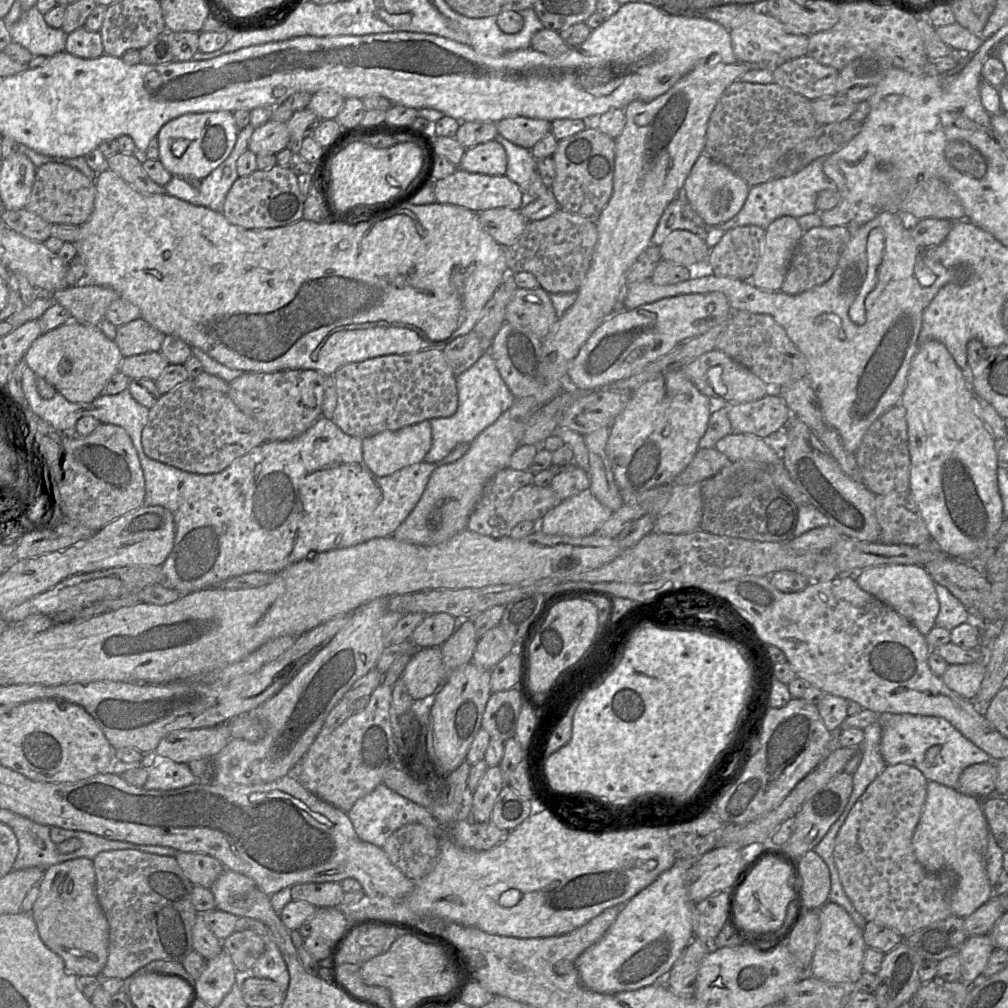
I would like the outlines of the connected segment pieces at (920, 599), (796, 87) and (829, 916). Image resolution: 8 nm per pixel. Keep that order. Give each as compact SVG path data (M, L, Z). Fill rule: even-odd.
M881 565L864 569L856 573L854 577L862 590L894 609L899 615L910 621L924 636L935 626L939 601L935 582L923 566Z
M805 55L774 68L773 81L812 101L835 96L838 75L837 69Z
M827 901L818 909L819 930L809 974L818 979L841 984L855 984L862 975L867 946L863 930L840 905Z

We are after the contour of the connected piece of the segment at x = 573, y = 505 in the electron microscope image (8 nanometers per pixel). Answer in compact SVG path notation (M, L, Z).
M586 489L548 511L537 529L549 535L584 537L594 534L613 514Z

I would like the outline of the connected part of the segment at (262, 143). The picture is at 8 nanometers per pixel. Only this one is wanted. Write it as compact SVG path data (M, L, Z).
M271 119L255 128L248 142L248 149L256 155L276 155L290 146L287 124Z

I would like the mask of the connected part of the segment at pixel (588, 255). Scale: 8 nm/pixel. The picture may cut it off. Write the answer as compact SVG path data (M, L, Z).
M559 208L542 220L528 222L517 241L504 247L508 272L530 272L548 293L577 292L589 270L597 240L595 218Z

